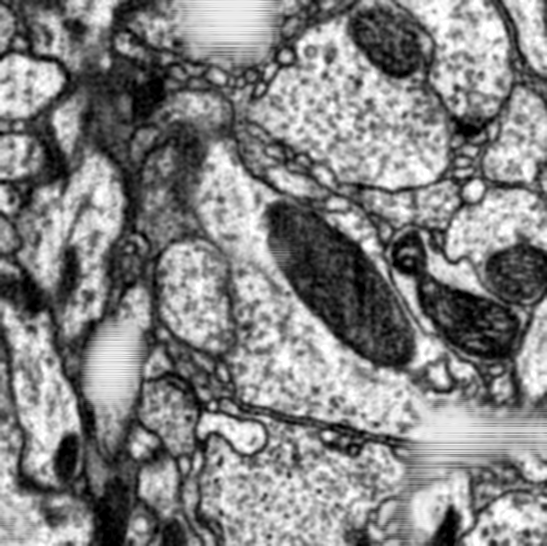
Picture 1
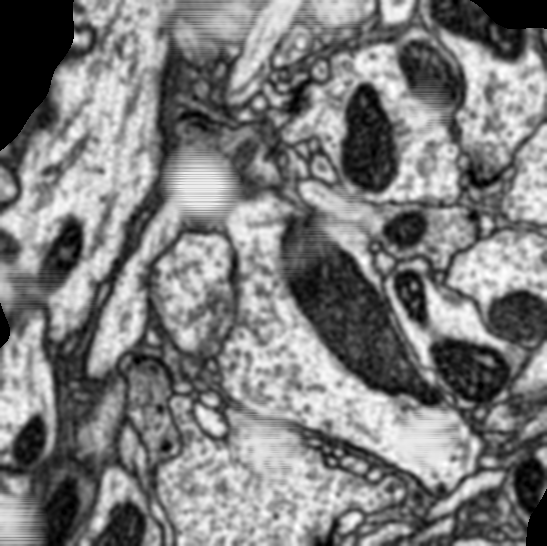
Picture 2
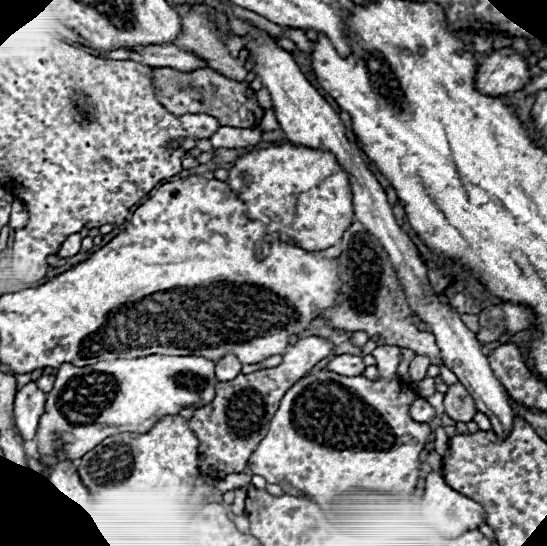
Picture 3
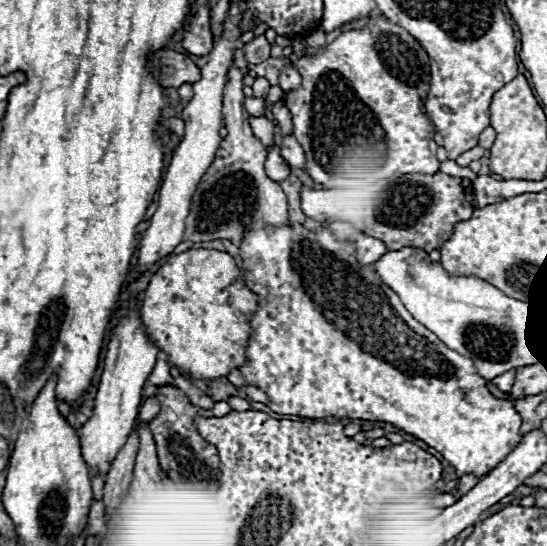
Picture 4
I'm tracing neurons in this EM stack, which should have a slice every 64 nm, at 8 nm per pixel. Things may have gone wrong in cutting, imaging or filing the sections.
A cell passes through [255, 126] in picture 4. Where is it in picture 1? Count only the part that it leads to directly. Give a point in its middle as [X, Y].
[358, 100]

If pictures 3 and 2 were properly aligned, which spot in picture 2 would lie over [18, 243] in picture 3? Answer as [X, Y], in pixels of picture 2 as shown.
[375, 509]

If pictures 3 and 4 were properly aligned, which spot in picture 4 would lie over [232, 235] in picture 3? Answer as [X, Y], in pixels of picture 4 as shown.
[271, 329]

